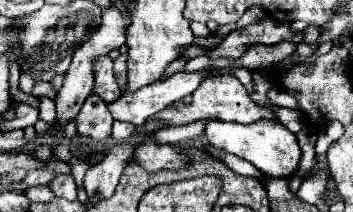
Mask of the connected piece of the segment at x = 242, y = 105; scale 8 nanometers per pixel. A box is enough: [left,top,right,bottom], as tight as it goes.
[153,73,275,129]

